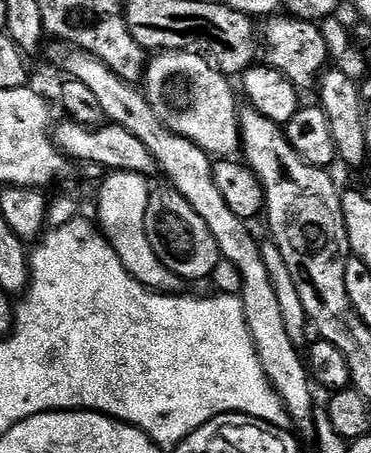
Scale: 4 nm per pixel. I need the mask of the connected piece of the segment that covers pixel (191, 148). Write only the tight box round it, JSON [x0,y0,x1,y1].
[46,41,315,432]

